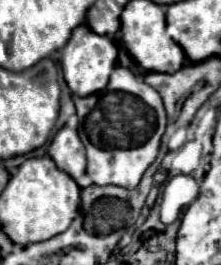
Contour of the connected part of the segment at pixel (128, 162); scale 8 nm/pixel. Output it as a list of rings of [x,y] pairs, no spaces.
[[[115,67],[107,89],[77,99],[77,115],[79,137],[87,149],[87,171],[77,184],[81,188],[95,184],[135,189],[145,169],[155,161],[165,131],[165,109],[159,93],[129,69]]]

